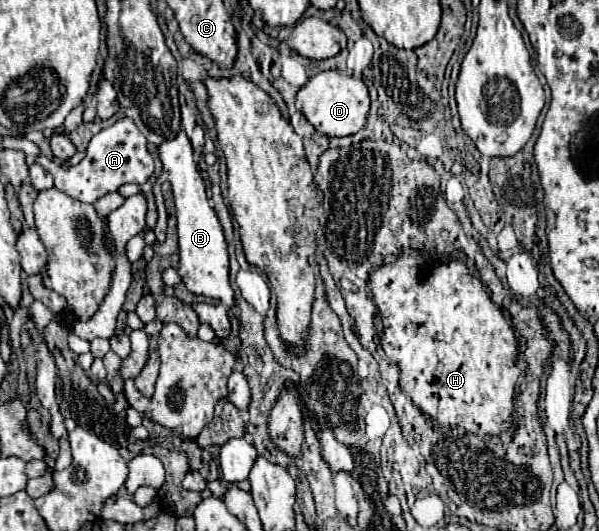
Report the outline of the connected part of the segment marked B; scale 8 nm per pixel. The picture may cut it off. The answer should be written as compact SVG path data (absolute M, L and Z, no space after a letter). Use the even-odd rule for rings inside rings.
M182 129L176 135L176 139L164 141L158 151L160 151L160 161L164 165L164 171L154 183L154 197L156 197L158 215L156 227L153 230L156 240L163 242L166 236L168 214L162 194L162 183L170 181L172 193L174 193L174 203L176 203L176 213L178 213L178 245L180 245L178 273L184 279L184 285L188 287L190 293L220 297L222 307L196 307L196 313L200 317L200 323L210 325L214 329L214 333L218 335L218 339L222 339L228 335L228 329L230 329L228 309L234 303L234 291L232 291L230 279L228 279L228 245L224 241L222 225L220 225L216 211L212 209L212 205L206 197L204 179L200 175L198 163L194 161L194 151L192 151L190 139L186 137L186 131ZM204 273L210 273L210 275L208 275L208 279L202 281ZM212 275L214 275L214 279L212 279Z

